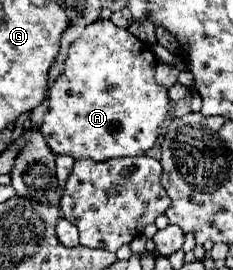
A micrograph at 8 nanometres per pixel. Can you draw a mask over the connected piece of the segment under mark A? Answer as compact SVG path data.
M97 20L93 26L87 26L85 34L69 46L65 68L49 90L49 112L39 126L53 154L105 162L111 158L139 156L153 148L171 106L167 88L155 82L155 66L157 60L151 46L135 38L129 30L115 26L111 20Z

